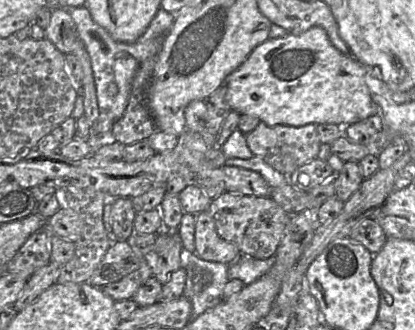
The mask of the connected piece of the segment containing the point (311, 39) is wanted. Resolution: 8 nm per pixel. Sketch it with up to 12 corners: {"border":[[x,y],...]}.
{"border":[[312,27],[268,39],[225,78],[268,126],[378,113],[367,67]]}

